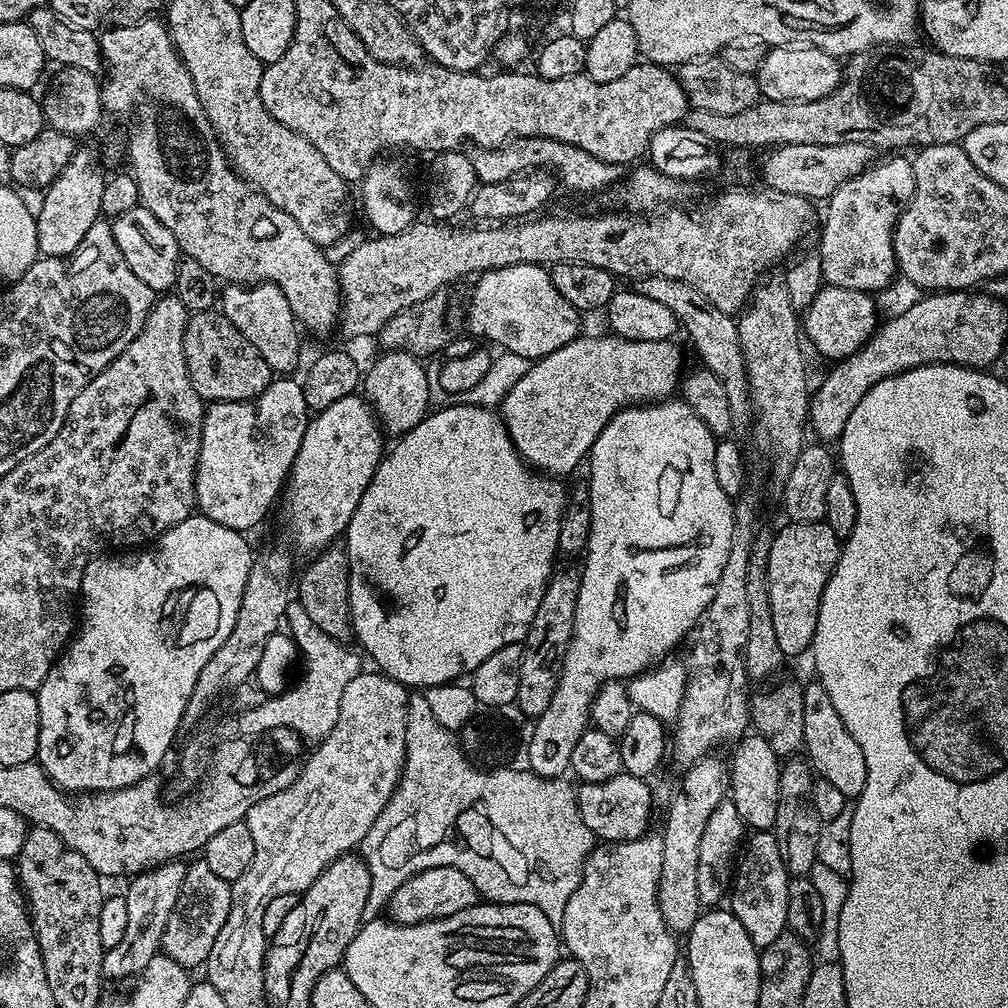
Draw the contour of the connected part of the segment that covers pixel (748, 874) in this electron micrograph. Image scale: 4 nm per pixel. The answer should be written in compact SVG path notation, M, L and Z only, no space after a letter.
M756 830L751 835L747 837L742 848L744 857L739 857L734 868L734 883L730 888L730 910L736 915L738 922L746 926L757 949L763 950L787 929L790 873L780 843L776 841L775 831Z

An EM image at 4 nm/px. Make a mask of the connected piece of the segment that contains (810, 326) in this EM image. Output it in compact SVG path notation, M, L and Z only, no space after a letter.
M821 287L820 291L807 305L808 313L802 316L802 332L808 340L826 356L830 362L847 360L867 342L876 331L878 304L867 292L855 292L845 288Z

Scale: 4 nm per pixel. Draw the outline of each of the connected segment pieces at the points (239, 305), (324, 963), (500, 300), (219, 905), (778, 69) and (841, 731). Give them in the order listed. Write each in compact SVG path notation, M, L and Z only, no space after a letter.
M253 284L251 286L228 286L225 288L228 289L226 289L225 292L223 289L222 295L218 300L224 317L251 342L254 346L254 350L258 350L258 354L262 354L262 358L272 368L273 373L295 373L292 371L295 370L296 363L300 360L301 329L298 327L294 310L290 310L290 302L286 298L286 294L282 294L282 290L277 284Z
M359 854L339 856L297 899L290 914L286 914L286 922L282 922L278 934L271 937L266 953L267 979L277 980L280 983L282 995L296 1000L300 992L311 993L322 973L341 967L344 951L348 949L352 939L360 933L366 920L364 911L367 910L368 899L372 896L372 872L368 869L368 864L369 861Z
M515 264L492 268L488 272L479 273L476 289L468 300L468 328L473 337L485 336L493 340L505 352L513 352L525 356L530 362L535 362L540 357L566 346L570 341L581 335L581 313L558 290L552 281L552 273L543 264Z
M202 858L189 866L188 872L183 873L183 878L180 902L176 911L170 914L170 930L164 933L162 948L171 960L178 962L183 968L195 970L199 964L201 967L207 961L214 946L214 938L218 938L218 930L226 926L226 918L232 905L232 886L229 881L218 878L218 874L214 874L214 870L210 870L210 866L206 866Z
M810 44L795 46L772 46L764 53L764 61L754 77L759 88L759 95L766 100L790 102L814 102L826 98L835 92L842 83L842 64L837 57L821 48Z
M818 682L803 685L802 722L804 723L804 747L812 758L811 767L821 780L830 782L830 786L842 790L849 798L858 798L868 784L868 766L862 752L862 746L854 740L854 734L846 730L846 722L838 718L838 710L834 710L834 702L830 702L830 694Z

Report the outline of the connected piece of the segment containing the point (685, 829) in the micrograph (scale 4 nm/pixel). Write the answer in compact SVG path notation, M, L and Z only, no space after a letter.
M716 754L701 756L691 765L680 784L680 793L668 808L662 835L662 866L660 867L660 889L658 902L664 921L676 934L687 934L694 922L702 915L698 894L699 844L706 824L715 808L725 799L730 788L730 768Z

